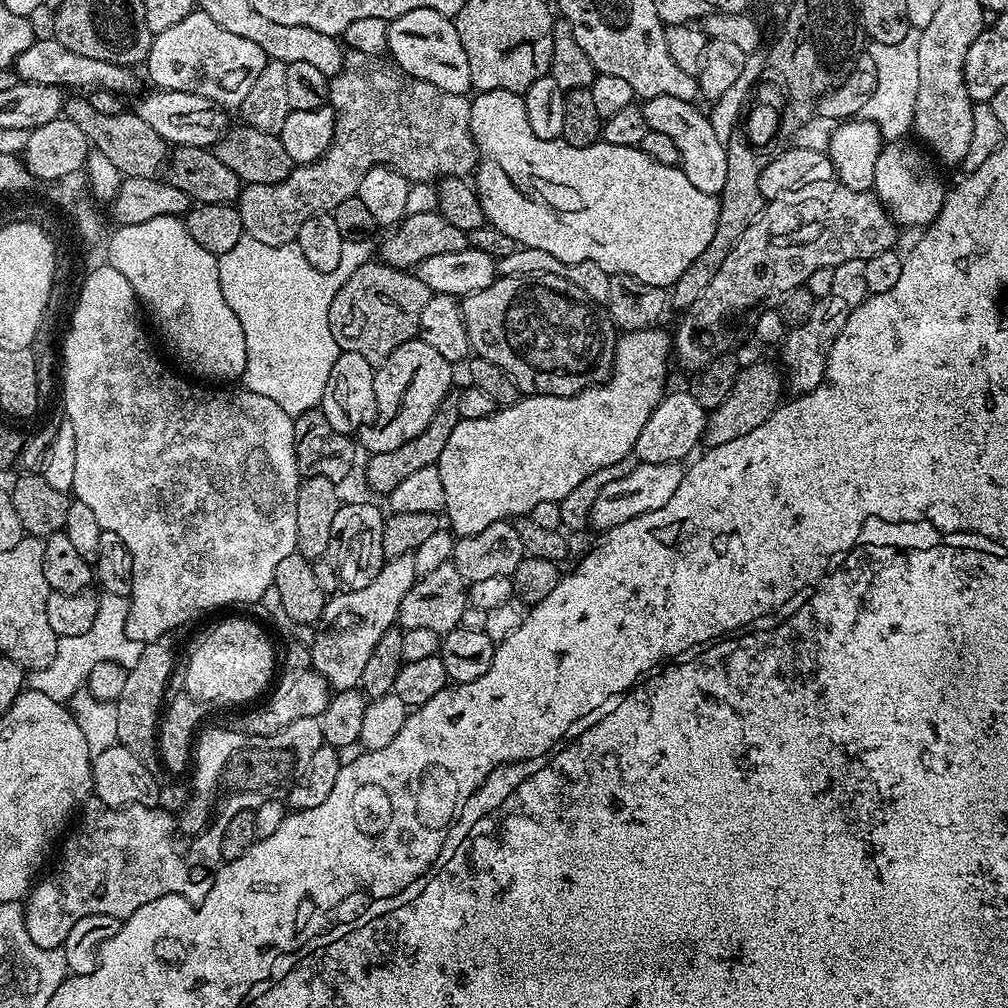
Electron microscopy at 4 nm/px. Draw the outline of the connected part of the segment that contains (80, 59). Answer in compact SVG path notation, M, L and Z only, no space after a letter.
M54 38L47 39L33 40L31 46L16 59L14 71L21 81L42 86L58 86L62 90L105 88L121 94L127 93L127 88L135 86L136 76L132 73L135 71L129 65L102 62L98 58L86 58L83 54L74 54L74 50L66 50L66 46L62 46L62 42Z

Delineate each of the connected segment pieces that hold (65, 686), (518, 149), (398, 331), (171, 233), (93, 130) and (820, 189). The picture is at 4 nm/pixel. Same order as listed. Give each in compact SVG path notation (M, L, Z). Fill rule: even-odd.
M104 592L98 602L98 614L90 630L86 634L78 634L75 638L59 638L56 641L56 653L50 666L31 669L26 684L29 689L46 694L54 702L67 705L77 691L83 689L88 683L90 672L102 662L121 664L124 669L133 668L140 657L142 645L131 640L126 634L128 621L128 606L130 600L127 596Z
M490 90L481 92L472 100L470 110L470 130L476 143L478 163L474 173L474 187L476 196L480 199L480 209L484 212L484 219L489 225L493 224L504 236L517 240L517 245L533 248L534 250L546 250L546 254L554 254L558 262L594 262L594 266L602 266L609 274L621 272L630 274L650 286L671 289L673 284L690 270L694 258L710 246L710 238L714 238L714 230L718 226L718 214L720 213L719 199L710 194L702 194L702 190L694 187L694 182L686 178L683 168L675 164L663 164L654 162L650 154L646 154L639 148L630 146L610 145L605 142L597 142L590 146L570 146L563 140L543 140L530 130L530 118L526 118L526 106L521 93L510 90Z
M383 262L363 264L354 270L354 274L350 274L350 278L346 278L342 290L338 290L338 294L334 294L334 302L330 302L330 334L334 334L334 342L341 352L362 354L362 358L366 358L366 362L373 366L382 365L386 358L390 358L390 354L394 354L394 350L398 350L398 346L417 339L420 330L418 318L422 318L422 309L426 307L426 302L430 302L432 295L426 282L422 282L411 271L391 268Z
M163 216L150 218L150 222L122 224L115 229L112 241L108 244L107 263L118 270L130 282L137 300L152 315L158 331L164 340L176 351L180 360L185 360L200 377L208 382L236 382L246 370L246 334L242 334L242 322L238 322L238 314L230 310L230 302L222 298L224 281L222 264L217 256L210 254L203 246L198 246L194 238L190 238L188 225L181 217Z
M72 94L65 99L63 115L74 122L89 140L91 147L106 154L124 178L130 176L156 176L165 167L170 155L170 145L162 139L135 111L125 110L118 114L101 114L90 106L88 96Z
M822 182L814 186L802 186L790 194L769 200L764 210L749 228L738 238L736 245L726 254L726 262L714 274L710 286L683 313L680 325L674 331L674 352L688 370L699 370L708 365L715 356L735 353L736 347L747 336L756 331L758 318L768 308L776 308L785 292L804 286L814 270L823 267L839 269L840 264L851 260L859 261L875 252L891 249L896 240L897 225L894 223L884 204L877 198L875 191L855 192L839 182Z

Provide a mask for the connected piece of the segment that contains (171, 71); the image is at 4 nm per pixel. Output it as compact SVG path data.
M193 10L178 22L178 26L170 26L170 30L153 35L146 69L157 89L198 94L211 104L232 110L243 102L251 84L268 62L262 46L239 34L229 34L214 22L214 18L210 18L210 14Z

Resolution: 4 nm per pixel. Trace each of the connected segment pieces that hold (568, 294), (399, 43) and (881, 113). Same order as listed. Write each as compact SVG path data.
M500 276L486 290L463 297L460 309L466 322L466 334L475 355L494 362L529 396L577 396L593 385L603 384L612 374L616 353L617 329L612 317L594 303L574 282L545 276Z
M429 8L410 10L410 14L402 14L397 20L391 21L388 25L387 55L394 61L396 67L406 74L422 78L422 82L430 82L430 86L438 86L438 90L462 96L472 88L470 61L466 58L466 50L462 50L462 38L458 38L453 17L443 16L438 10Z
M909 30L906 38L897 44L878 44L870 55L876 71L874 94L866 102L863 119L878 126L885 141L902 140L913 131L914 102L916 101L916 55L918 54L919 31Z

